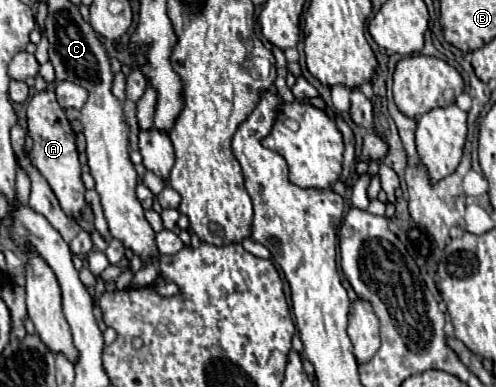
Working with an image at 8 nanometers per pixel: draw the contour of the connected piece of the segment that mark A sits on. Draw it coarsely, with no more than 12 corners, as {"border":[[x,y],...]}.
{"border":[[53,86],[27,104],[31,158],[61,208],[79,218],[85,186]]}

